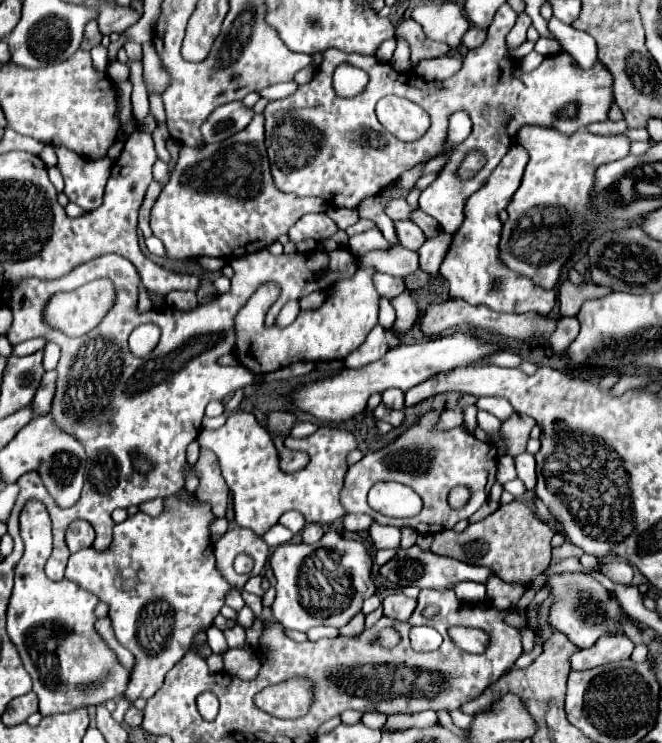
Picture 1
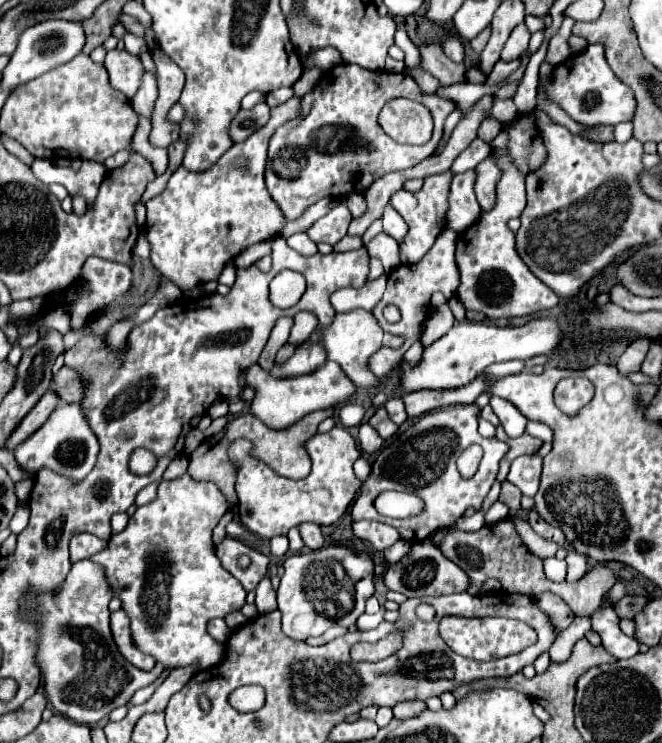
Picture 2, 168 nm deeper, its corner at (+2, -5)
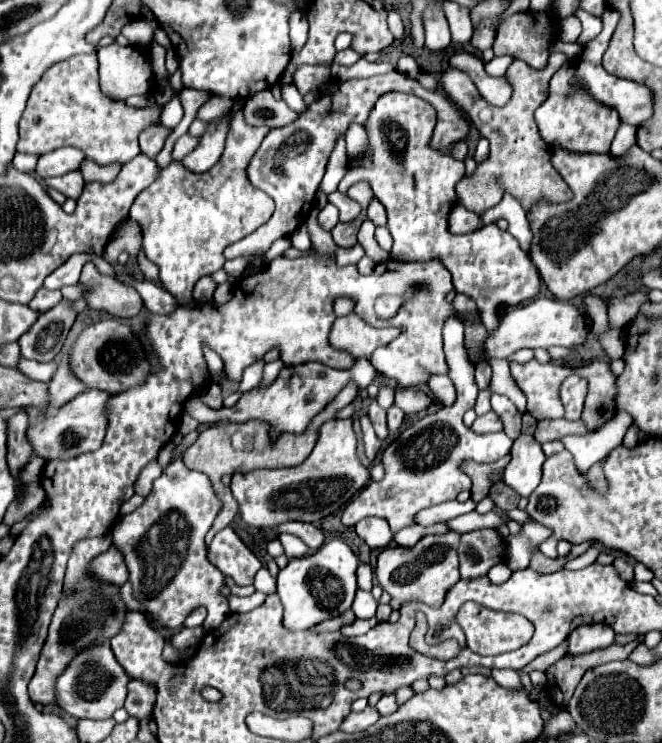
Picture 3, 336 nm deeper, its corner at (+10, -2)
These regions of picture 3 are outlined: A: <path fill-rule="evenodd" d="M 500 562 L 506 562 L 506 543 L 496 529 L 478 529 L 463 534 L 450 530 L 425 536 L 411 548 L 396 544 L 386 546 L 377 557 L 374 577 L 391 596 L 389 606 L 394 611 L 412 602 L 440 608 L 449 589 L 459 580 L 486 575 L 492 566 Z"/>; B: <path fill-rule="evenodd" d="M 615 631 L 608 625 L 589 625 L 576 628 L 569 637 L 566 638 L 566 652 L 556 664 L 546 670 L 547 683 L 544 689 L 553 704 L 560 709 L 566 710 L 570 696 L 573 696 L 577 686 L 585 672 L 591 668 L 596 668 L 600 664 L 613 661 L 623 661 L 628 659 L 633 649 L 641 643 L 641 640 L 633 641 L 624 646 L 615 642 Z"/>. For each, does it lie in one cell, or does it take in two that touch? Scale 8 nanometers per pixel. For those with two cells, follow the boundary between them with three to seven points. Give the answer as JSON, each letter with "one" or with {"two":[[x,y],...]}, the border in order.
{"A":{"two":[[462,534],[457,548],[459,574],[462,579]]},"B":{"two":[[615,643],[613,642],[606,647],[600,647],[579,655],[565,655]]}}

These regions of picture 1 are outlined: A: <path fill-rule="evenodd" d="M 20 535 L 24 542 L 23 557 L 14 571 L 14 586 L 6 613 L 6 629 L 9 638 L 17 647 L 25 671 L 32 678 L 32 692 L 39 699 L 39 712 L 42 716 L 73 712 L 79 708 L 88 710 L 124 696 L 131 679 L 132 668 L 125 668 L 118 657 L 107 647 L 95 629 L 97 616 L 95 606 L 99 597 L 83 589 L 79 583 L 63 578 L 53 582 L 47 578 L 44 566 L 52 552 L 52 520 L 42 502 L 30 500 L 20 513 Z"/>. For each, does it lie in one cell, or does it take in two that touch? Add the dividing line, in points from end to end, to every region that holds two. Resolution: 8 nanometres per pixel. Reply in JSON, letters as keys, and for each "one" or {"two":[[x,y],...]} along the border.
{"A":"one"}

